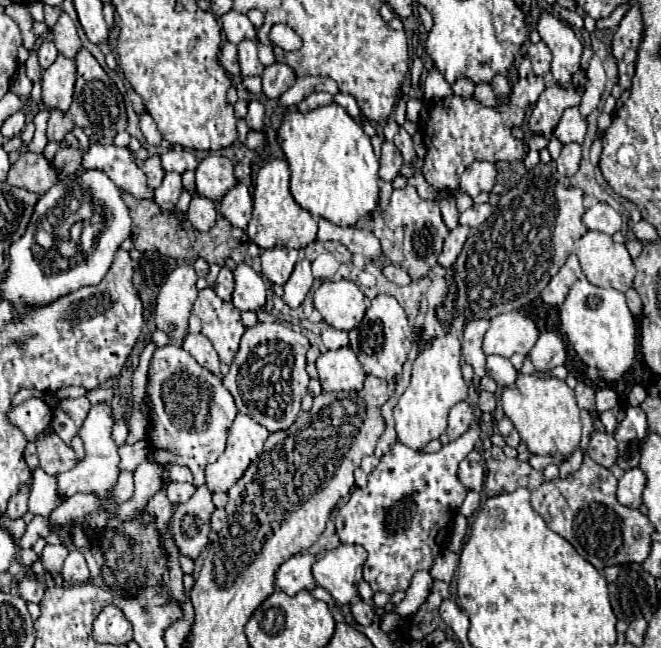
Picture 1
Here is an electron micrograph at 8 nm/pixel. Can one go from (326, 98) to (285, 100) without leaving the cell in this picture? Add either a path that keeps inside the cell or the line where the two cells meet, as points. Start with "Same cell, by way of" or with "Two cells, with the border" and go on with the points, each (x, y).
Two cells, with the border (296, 108), (304, 99), (306, 99), (306, 97), (308, 97), (308, 95), (311, 95), (315, 92), (326, 92), (330, 93), (330, 95), (333, 96)

